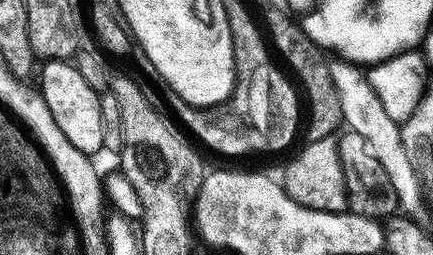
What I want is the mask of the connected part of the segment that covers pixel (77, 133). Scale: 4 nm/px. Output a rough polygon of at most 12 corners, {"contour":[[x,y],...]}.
{"contour":[[47,61],[39,92],[59,131],[100,154],[99,93],[69,61]]}

